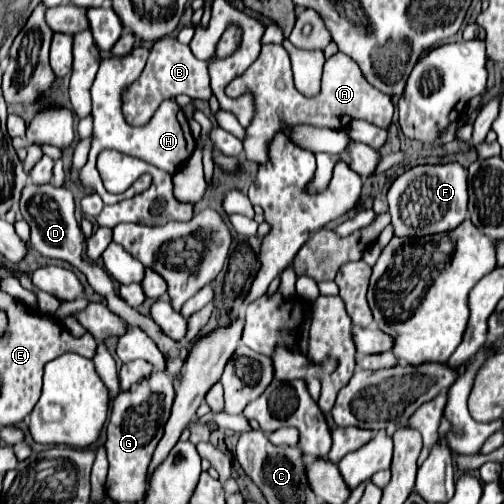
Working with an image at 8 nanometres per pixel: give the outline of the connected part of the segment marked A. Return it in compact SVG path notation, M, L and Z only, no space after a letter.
M264 45L258 59L246 69L246 73L236 77L226 87L228 97L242 97L246 93L250 93L254 99L254 119L246 127L242 143L246 159L256 163L266 161L268 141L276 135L276 129L286 131L288 125L298 125L298 123L308 123L328 129L346 129L354 119L364 119L386 129L392 123L392 115L396 111L392 99L380 93L378 89L372 89L372 85L368 85L368 81L360 73L360 67L344 53L336 53L326 60L320 93L314 97L304 97L294 87L290 55L282 45Z

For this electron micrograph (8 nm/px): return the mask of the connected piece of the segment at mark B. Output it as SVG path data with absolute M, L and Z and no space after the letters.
M168 35L152 45L150 57L148 57L148 63L146 63L142 75L124 89L124 95L122 95L124 119L136 127L146 125L164 99L172 99L180 93L184 93L192 99L210 99L212 91L208 85L208 67L204 65L204 61L200 61L192 55L188 45L182 45L182 43L178 43L176 37Z

